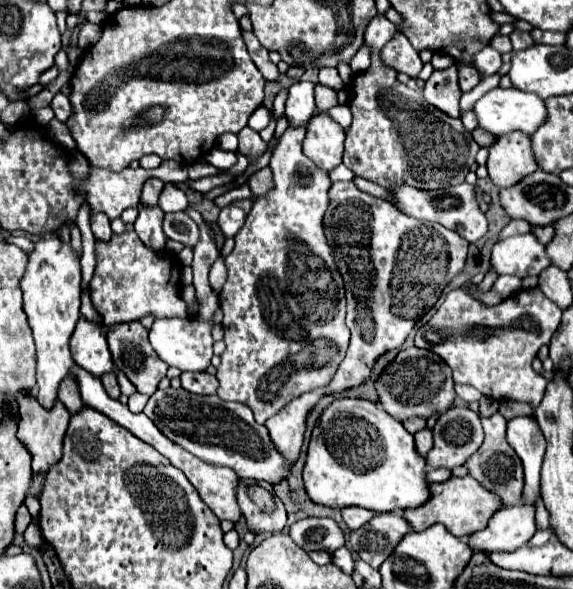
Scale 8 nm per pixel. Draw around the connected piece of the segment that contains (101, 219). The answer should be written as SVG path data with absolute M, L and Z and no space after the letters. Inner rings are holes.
M91 215L91 229L95 233L97 239L109 239L111 237L111 223L109 223L109 217L107 215Z

